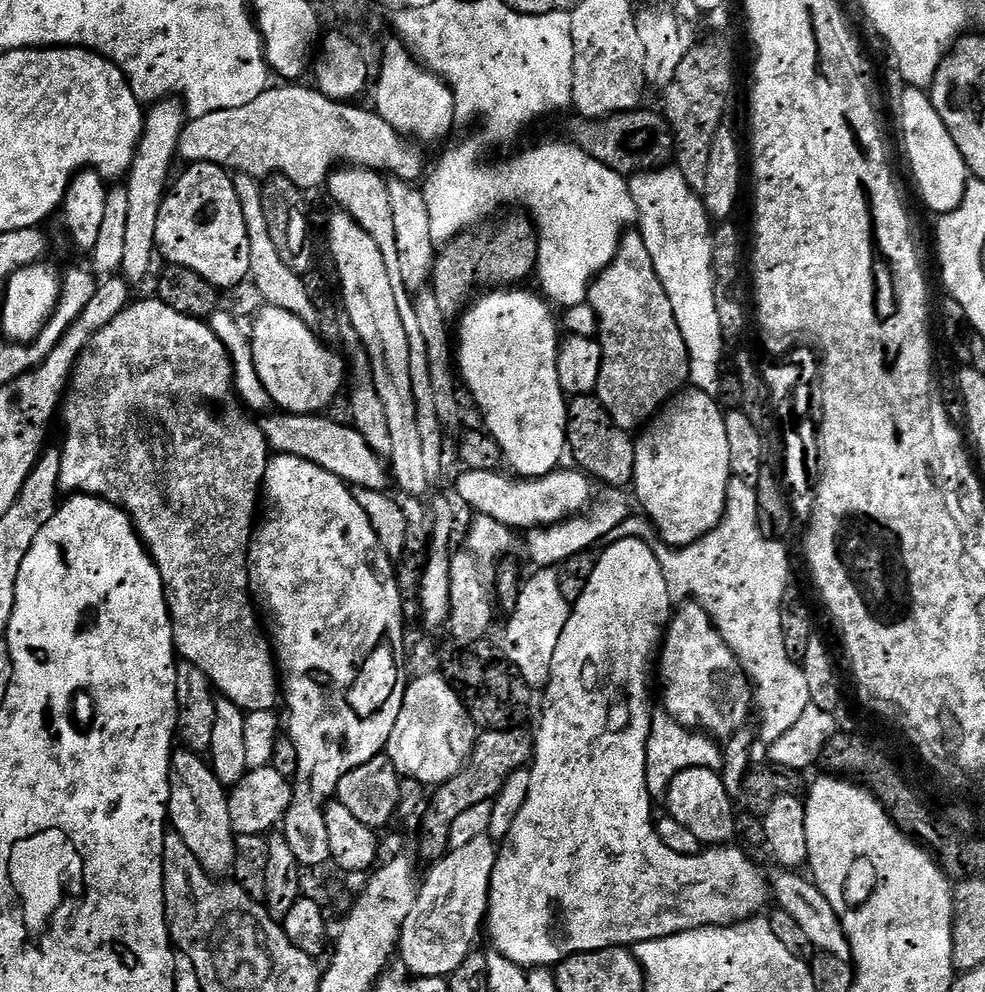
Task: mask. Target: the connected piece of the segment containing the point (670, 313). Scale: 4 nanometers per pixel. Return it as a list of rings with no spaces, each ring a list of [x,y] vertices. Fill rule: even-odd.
[[[625,231],[616,257],[588,288],[587,303],[597,316],[602,350],[602,370],[594,395],[623,432],[635,433],[690,380],[686,338],[678,330],[674,306],[666,298],[666,286],[662,286],[654,270],[650,250],[646,250],[640,231]]]

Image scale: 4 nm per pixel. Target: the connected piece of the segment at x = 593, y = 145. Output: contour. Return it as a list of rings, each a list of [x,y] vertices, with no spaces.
[[[633,110],[618,112],[602,120],[573,119],[568,128],[567,139],[577,148],[588,152],[590,158],[602,162],[619,176],[631,178],[641,172],[669,167],[676,154],[676,142],[668,123],[659,111]]]

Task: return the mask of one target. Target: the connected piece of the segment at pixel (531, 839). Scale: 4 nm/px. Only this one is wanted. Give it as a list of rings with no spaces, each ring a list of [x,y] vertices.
[[[634,536],[625,540],[612,540],[607,545],[609,548],[604,553],[599,553],[594,575],[590,577],[590,586],[586,586],[586,594],[582,594],[582,598],[578,598],[578,602],[571,605],[566,630],[562,630],[562,638],[558,638],[558,650],[554,650],[552,677],[548,679],[548,687],[543,693],[544,717],[540,720],[540,729],[534,732],[530,795],[526,797],[526,803],[518,813],[518,818],[514,818],[510,834],[499,845],[496,865],[492,871],[492,885],[488,891],[486,932],[492,935],[491,947],[525,970],[555,966],[568,956],[579,952],[613,946],[635,946],[643,940],[657,940],[695,928],[738,924],[742,920],[750,920],[763,913],[760,911],[763,910],[764,903],[770,900],[769,881],[742,849],[732,848],[736,846],[712,846],[701,851],[699,856],[683,856],[674,854],[674,850],[670,850],[670,846],[666,846],[656,833],[654,815],[652,816],[654,797],[649,792],[646,782],[646,750],[654,715],[648,683],[651,680],[653,683],[654,680],[654,654],[661,651],[664,633],[674,611],[674,601],[668,592],[664,571],[660,559],[656,556],[656,548],[648,545],[648,542],[647,539]]]

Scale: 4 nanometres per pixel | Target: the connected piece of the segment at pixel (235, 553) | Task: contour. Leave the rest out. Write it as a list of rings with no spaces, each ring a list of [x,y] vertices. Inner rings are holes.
[[[158,298],[140,300],[137,304],[136,301],[131,303],[92,339],[90,347],[76,362],[70,391],[62,404],[62,420],[64,416],[65,422],[68,423],[68,437],[65,438],[64,444],[62,443],[60,486],[68,494],[98,496],[101,500],[108,500],[132,519],[132,524],[144,541],[149,556],[162,574],[164,595],[168,597],[168,613],[172,619],[172,642],[177,653],[187,663],[198,666],[198,670],[208,676],[213,689],[223,699],[237,704],[245,714],[258,710],[273,710],[277,707],[278,664],[274,659],[273,645],[258,619],[253,597],[248,591],[248,547],[252,544],[252,533],[258,520],[256,499],[261,499],[266,466],[270,459],[268,439],[264,436],[263,427],[258,424],[251,424],[248,420],[215,420],[202,405],[192,404],[192,400],[217,400],[220,404],[237,403],[238,397],[232,382],[232,358],[228,355],[226,346],[214,334],[209,323],[195,316],[178,314],[178,310],[170,310],[170,306],[166,306],[166,302]]]

